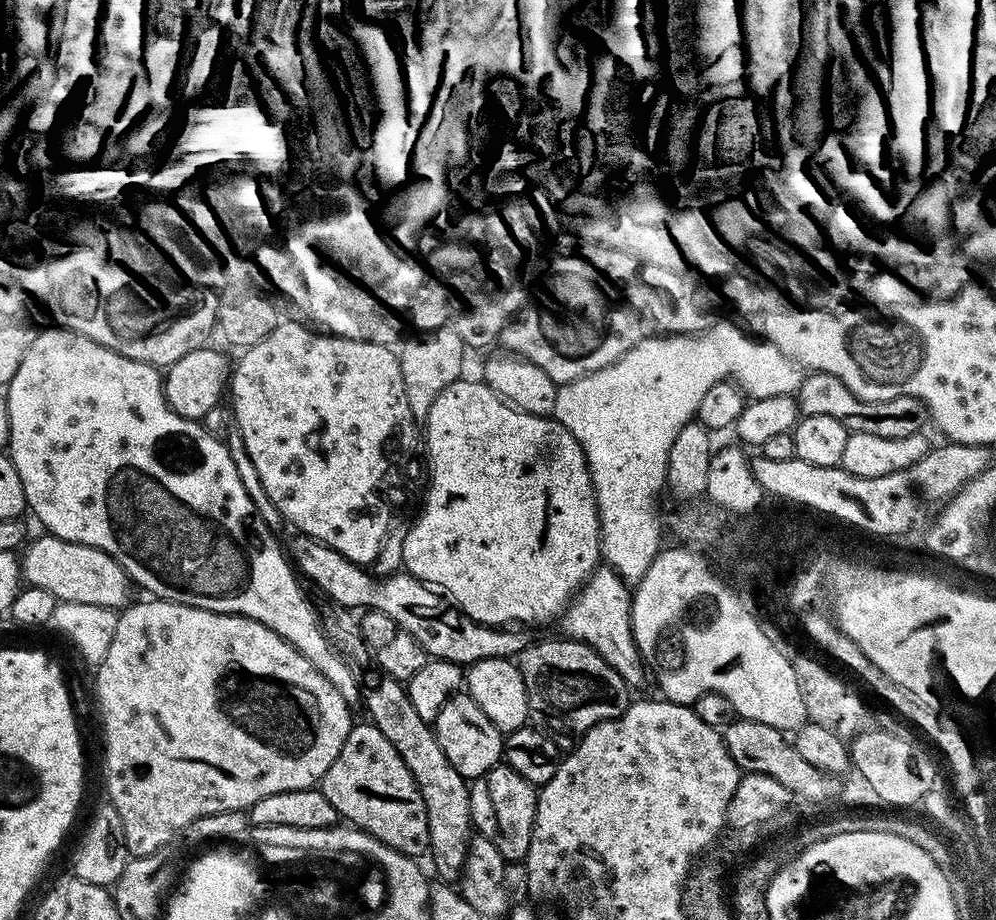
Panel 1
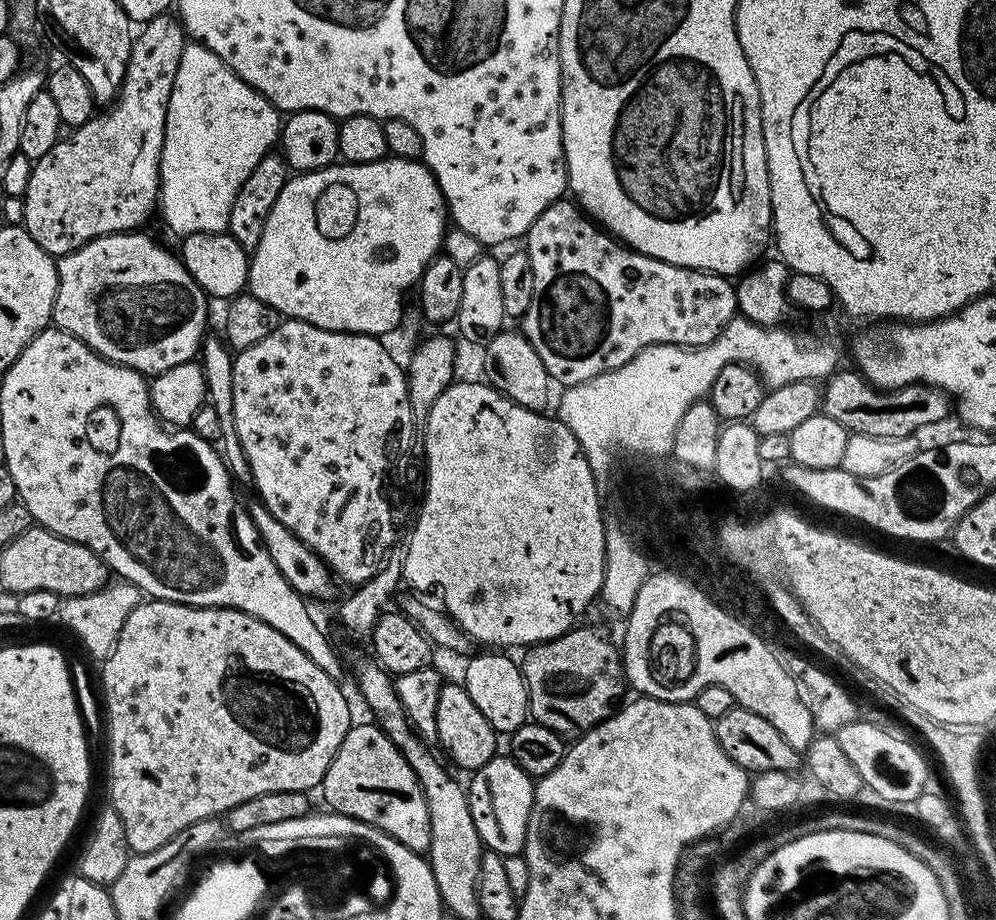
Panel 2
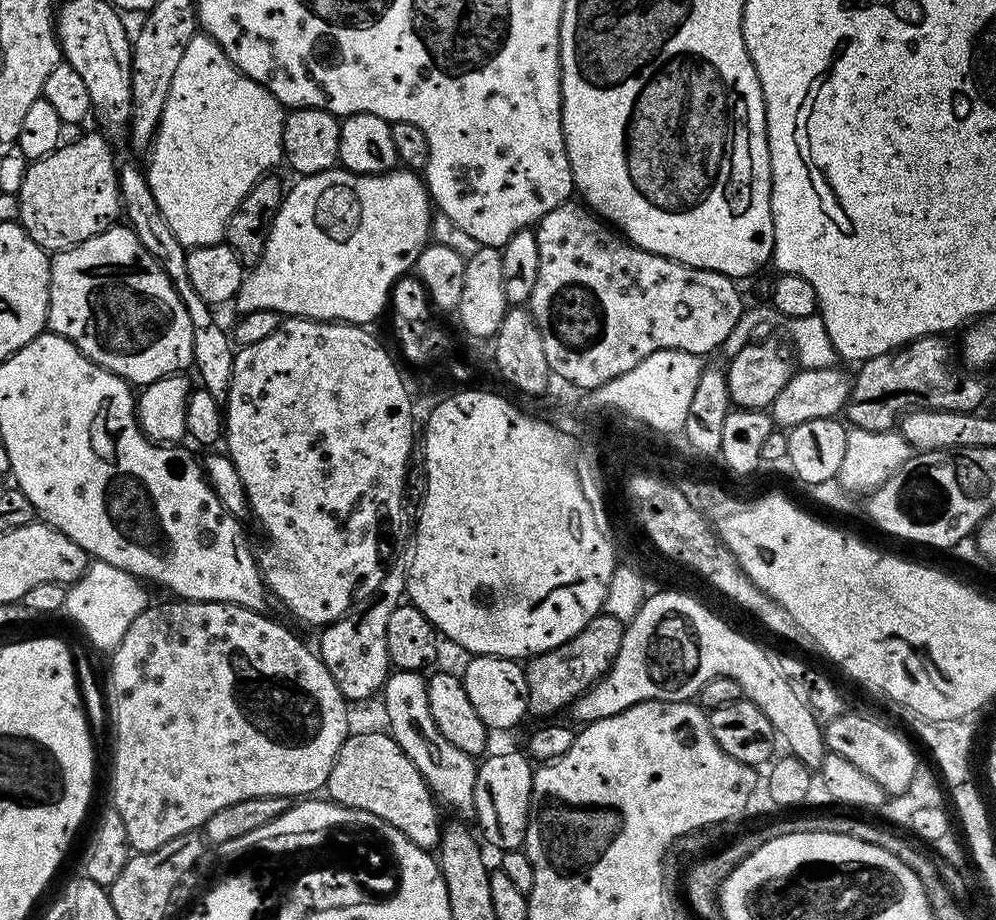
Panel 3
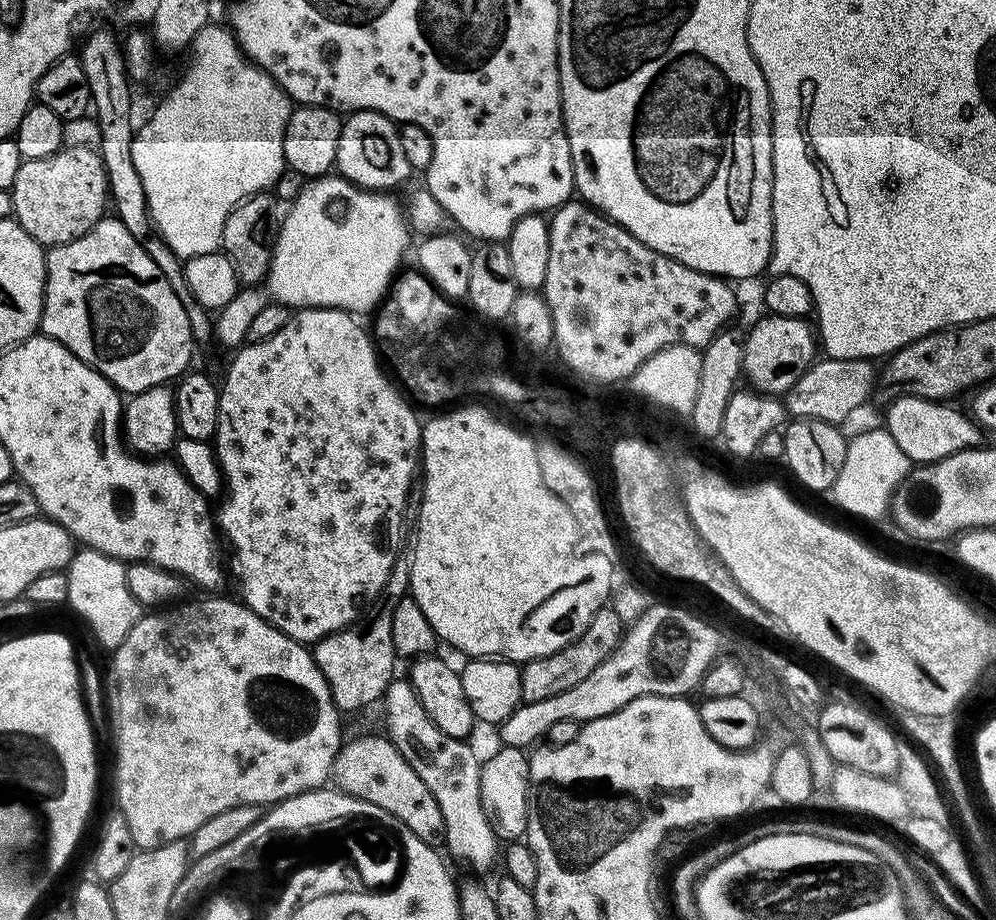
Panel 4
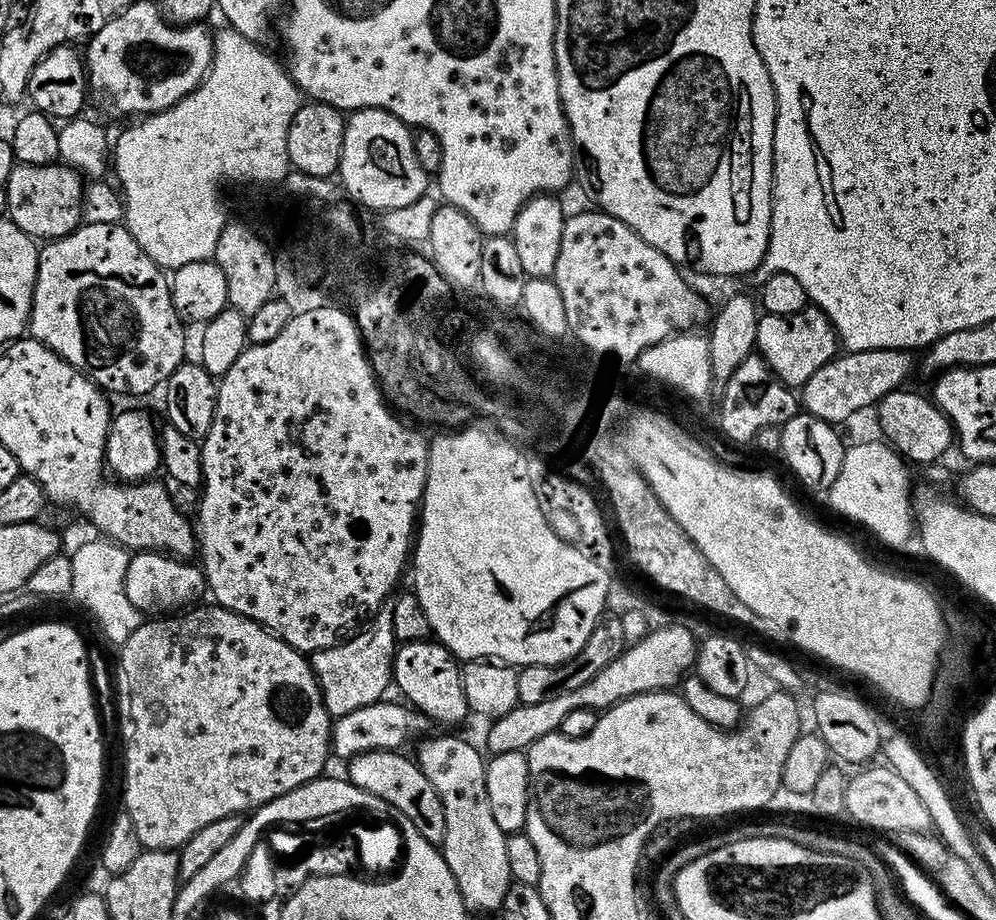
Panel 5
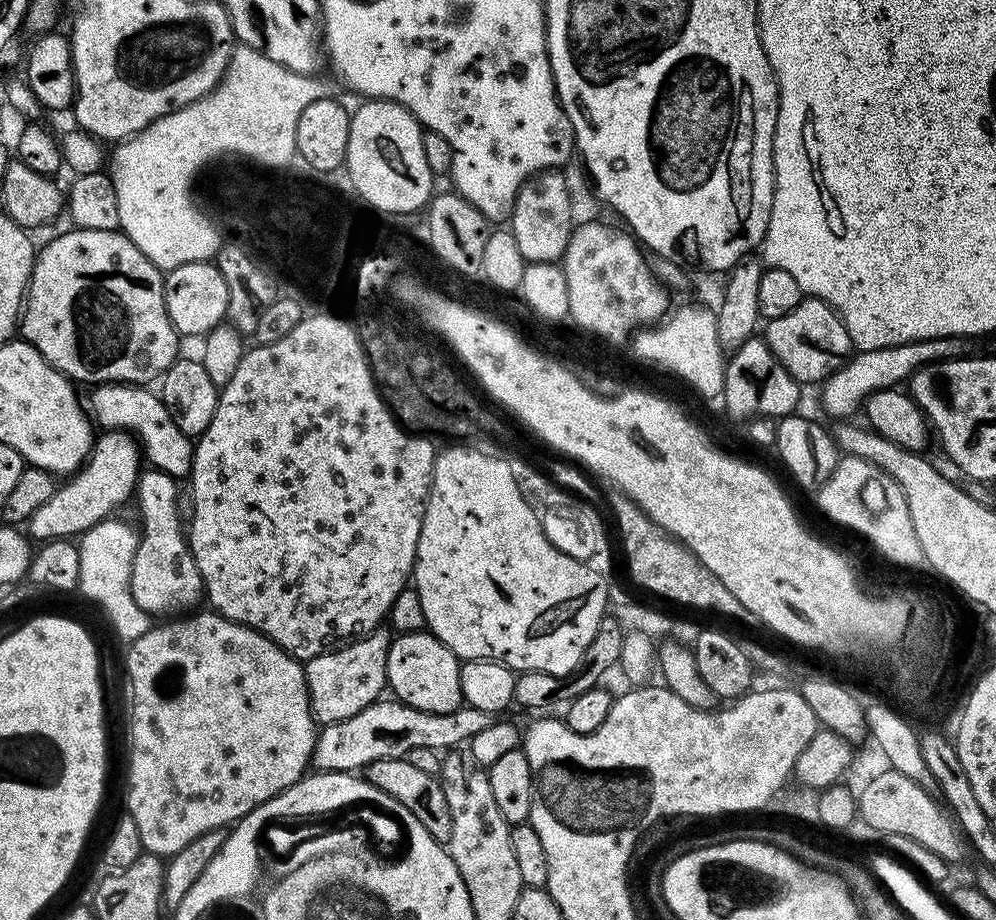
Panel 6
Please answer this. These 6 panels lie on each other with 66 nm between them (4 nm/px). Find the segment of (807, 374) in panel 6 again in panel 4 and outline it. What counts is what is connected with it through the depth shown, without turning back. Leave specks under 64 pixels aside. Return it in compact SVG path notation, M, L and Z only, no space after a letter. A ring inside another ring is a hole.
M771 314L764 317L743 337L744 357L741 362L742 376L749 380L755 391L777 398L783 397L802 378L802 374L817 359L818 336L808 325L807 319L782 318Z

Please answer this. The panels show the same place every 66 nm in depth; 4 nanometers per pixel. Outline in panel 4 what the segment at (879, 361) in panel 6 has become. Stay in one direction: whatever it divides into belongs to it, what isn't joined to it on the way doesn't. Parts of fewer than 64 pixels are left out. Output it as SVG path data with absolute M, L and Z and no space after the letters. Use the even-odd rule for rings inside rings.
M817 359L786 394L787 415L802 420L821 420L827 424L843 425L843 420L851 412L858 411L867 402L876 380L878 384L876 366L871 360Z

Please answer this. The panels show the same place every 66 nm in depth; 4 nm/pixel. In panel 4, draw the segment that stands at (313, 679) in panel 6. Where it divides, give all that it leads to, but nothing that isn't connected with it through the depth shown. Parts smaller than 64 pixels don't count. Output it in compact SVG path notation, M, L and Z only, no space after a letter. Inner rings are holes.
M397 559L386 586L367 609L368 617L366 612L355 624L316 641L311 649L318 670L322 670L330 686L330 694L341 713L348 714L359 708L370 707L376 699L379 701L385 695L388 684L394 679L392 671L396 668L398 657L394 650L394 638L390 638L390 618L394 618L394 606L398 606L398 602L409 595L411 587L412 570L409 561Z

